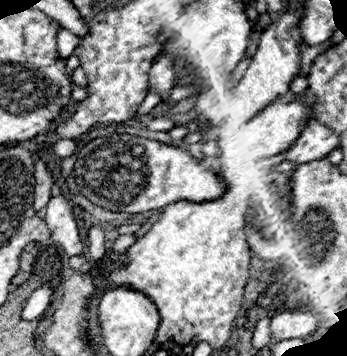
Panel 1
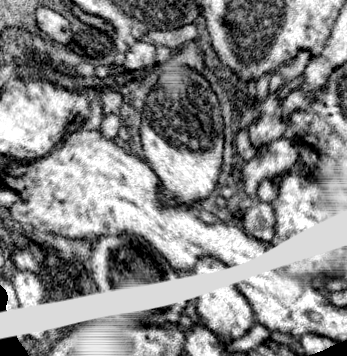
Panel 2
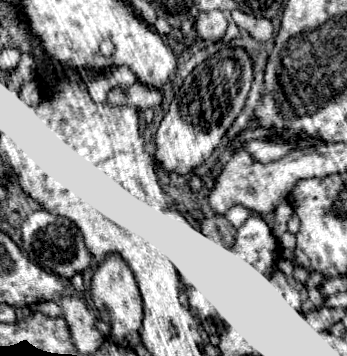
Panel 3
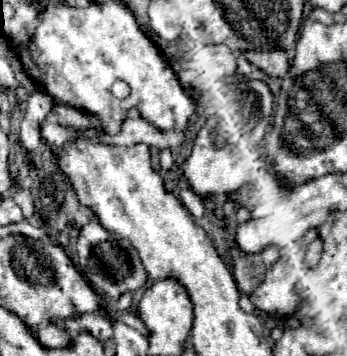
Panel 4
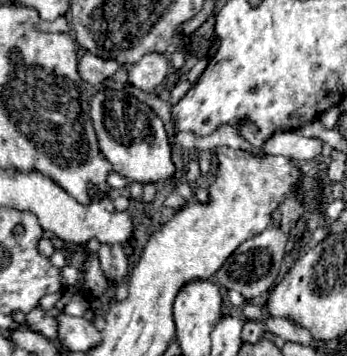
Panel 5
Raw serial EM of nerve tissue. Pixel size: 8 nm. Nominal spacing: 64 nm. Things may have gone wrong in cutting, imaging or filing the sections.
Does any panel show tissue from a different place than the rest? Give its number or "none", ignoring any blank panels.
none

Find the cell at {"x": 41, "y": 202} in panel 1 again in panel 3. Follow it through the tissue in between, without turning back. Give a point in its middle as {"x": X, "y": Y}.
{"x": 262, "y": 29}

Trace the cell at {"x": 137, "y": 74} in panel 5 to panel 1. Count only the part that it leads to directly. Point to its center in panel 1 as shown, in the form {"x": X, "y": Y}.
{"x": 64, "y": 225}

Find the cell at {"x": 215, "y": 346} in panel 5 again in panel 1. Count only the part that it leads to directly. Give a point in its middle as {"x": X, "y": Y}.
{"x": 315, "y": 141}

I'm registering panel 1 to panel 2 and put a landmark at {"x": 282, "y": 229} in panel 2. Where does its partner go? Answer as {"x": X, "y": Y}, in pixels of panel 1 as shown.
{"x": 221, "y": 54}

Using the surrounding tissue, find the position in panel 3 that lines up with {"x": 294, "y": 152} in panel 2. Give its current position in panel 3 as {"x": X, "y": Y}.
{"x": 273, "y": 202}

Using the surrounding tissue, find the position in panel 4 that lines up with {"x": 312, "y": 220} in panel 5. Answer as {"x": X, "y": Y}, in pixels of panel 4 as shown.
{"x": 56, "y": 222}

